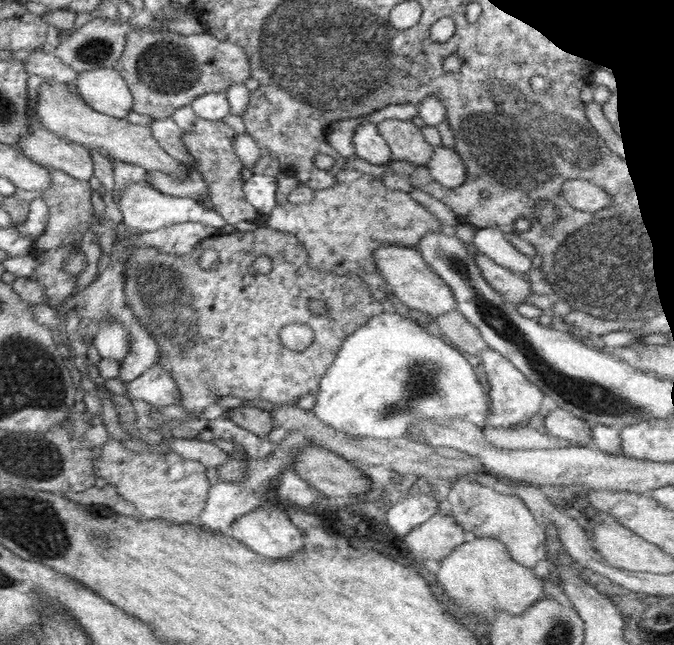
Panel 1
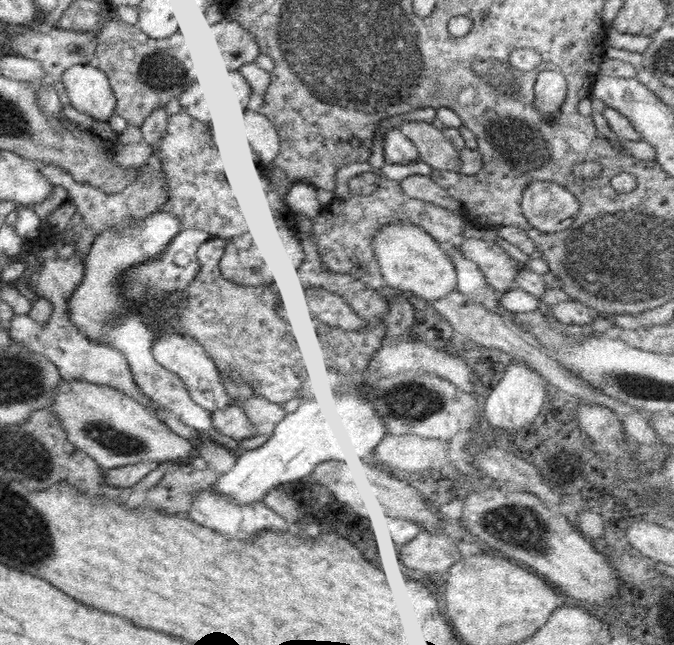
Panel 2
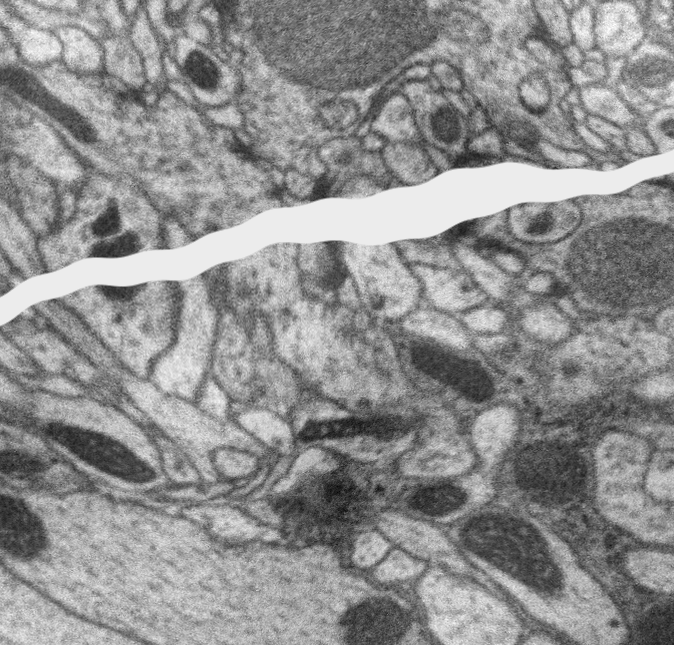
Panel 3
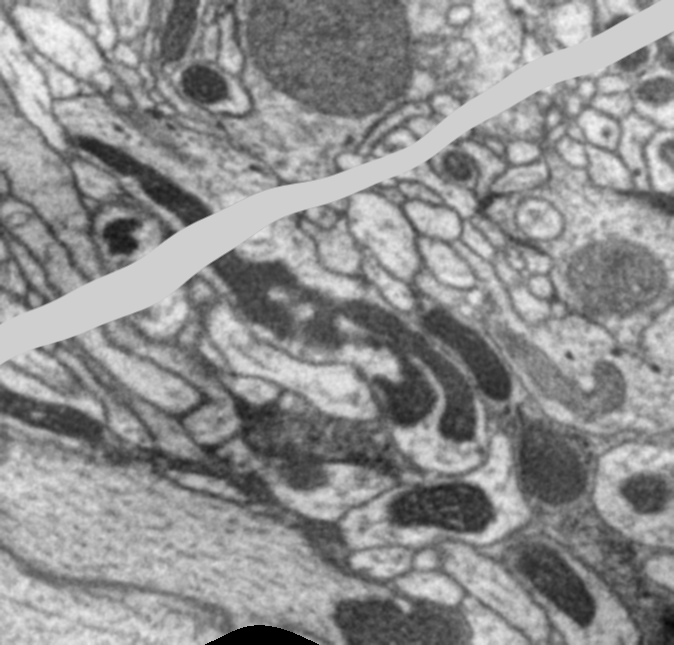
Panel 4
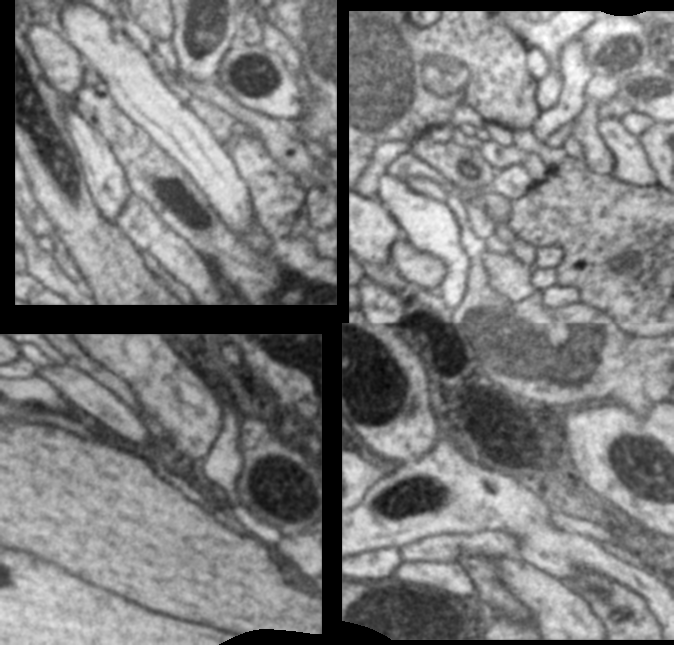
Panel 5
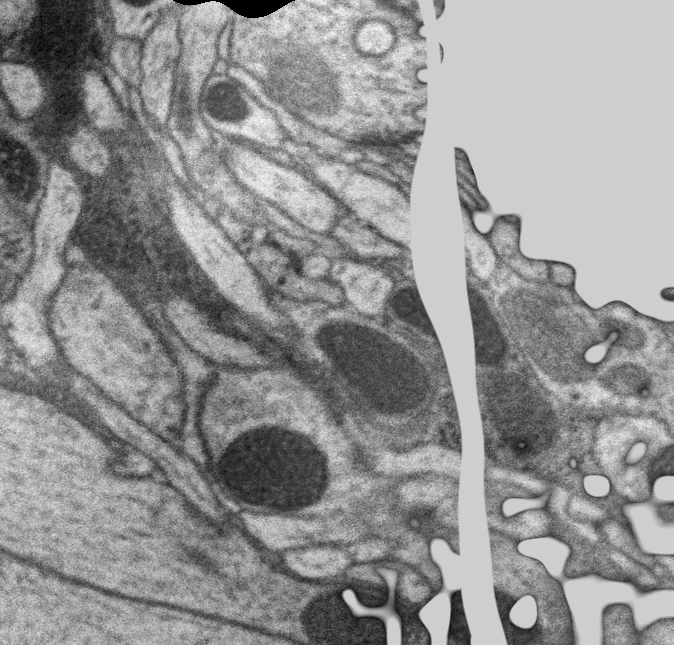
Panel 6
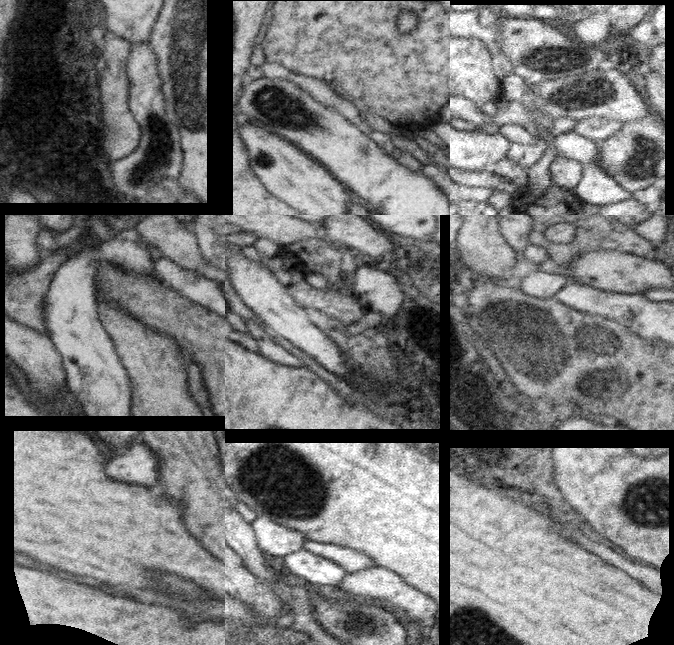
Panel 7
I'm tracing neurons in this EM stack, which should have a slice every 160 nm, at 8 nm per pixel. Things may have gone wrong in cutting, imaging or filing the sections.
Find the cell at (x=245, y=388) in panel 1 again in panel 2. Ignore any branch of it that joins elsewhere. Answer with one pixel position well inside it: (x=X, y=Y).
(x=238, y=325)

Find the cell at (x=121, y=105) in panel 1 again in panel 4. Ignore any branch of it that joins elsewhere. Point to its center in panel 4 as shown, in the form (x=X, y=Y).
(x=63, y=86)

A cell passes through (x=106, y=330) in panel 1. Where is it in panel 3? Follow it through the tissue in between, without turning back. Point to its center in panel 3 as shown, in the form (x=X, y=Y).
(x=181, y=376)

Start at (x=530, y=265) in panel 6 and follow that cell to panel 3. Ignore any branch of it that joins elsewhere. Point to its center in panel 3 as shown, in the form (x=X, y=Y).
(x=545, y=323)

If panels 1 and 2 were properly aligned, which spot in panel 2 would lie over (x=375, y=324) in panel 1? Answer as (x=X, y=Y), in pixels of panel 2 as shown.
(x=389, y=323)

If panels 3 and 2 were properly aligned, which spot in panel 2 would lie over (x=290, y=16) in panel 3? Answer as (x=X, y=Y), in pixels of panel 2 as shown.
(x=314, y=32)

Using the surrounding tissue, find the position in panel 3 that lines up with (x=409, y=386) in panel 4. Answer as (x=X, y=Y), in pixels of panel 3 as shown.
(x=382, y=415)

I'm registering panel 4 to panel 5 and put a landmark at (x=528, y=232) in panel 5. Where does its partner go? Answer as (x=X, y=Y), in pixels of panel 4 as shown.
(x=521, y=236)

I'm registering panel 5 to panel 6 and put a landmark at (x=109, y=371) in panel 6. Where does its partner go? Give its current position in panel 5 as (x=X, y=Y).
(x=140, y=395)

